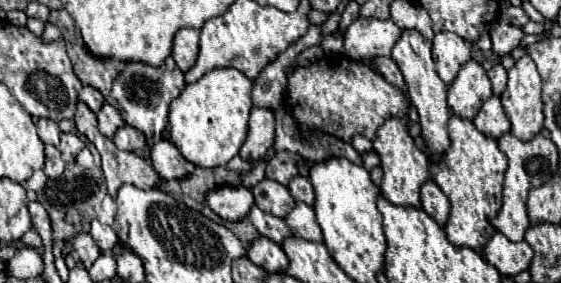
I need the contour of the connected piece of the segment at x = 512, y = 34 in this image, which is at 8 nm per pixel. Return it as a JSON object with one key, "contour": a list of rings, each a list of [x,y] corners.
{"contour":[[[494,23],[490,27],[490,39],[492,39],[492,51],[498,57],[508,55],[512,49],[516,49],[522,41],[524,33],[520,27],[506,25],[506,23]]]}

